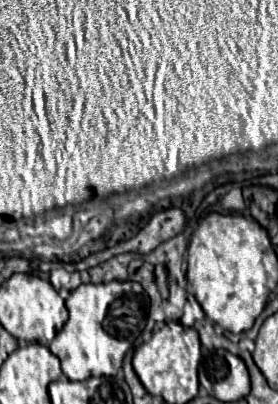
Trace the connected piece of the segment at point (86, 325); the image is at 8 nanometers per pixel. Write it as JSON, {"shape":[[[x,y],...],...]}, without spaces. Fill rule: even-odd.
{"shape":[[[132,281],[100,285],[88,283],[70,293],[66,309],[70,317],[48,349],[60,359],[62,371],[70,381],[84,381],[88,377],[118,373],[124,353],[132,347],[146,325],[148,295],[142,285]]]}

